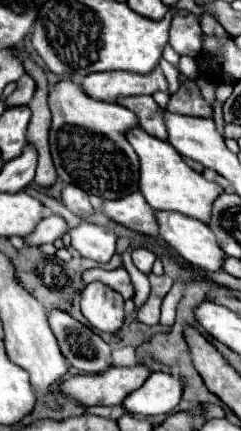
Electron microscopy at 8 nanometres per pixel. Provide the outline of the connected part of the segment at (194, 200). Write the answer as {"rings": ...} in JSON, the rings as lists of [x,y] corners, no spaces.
{"rings":[[[139,126],[129,130],[127,140],[139,156],[139,162],[141,162],[139,188],[141,188],[141,194],[145,196],[145,200],[149,202],[149,206],[153,210],[181,212],[185,216],[191,216],[191,218],[197,218],[197,220],[209,224],[209,214],[211,214],[211,208],[213,208],[213,200],[217,200],[217,194],[223,194],[225,190],[219,184],[213,184],[213,182],[205,180],[193,168],[189,168],[183,162],[183,158],[179,156],[179,152],[169,142],[157,140],[155,136],[147,134]]]}

